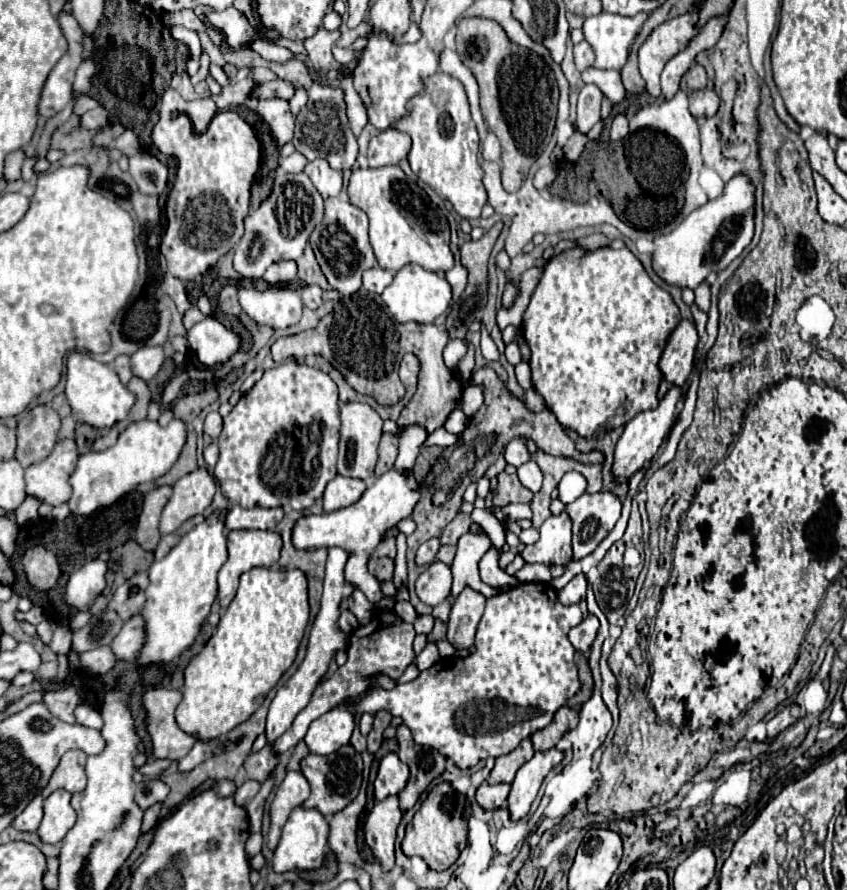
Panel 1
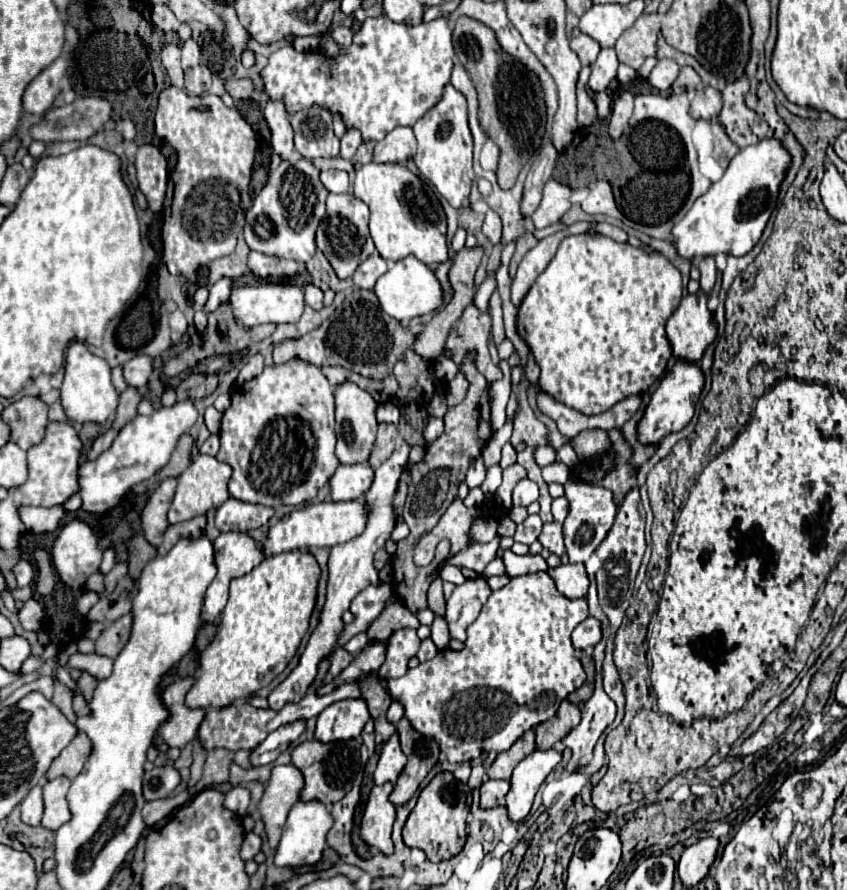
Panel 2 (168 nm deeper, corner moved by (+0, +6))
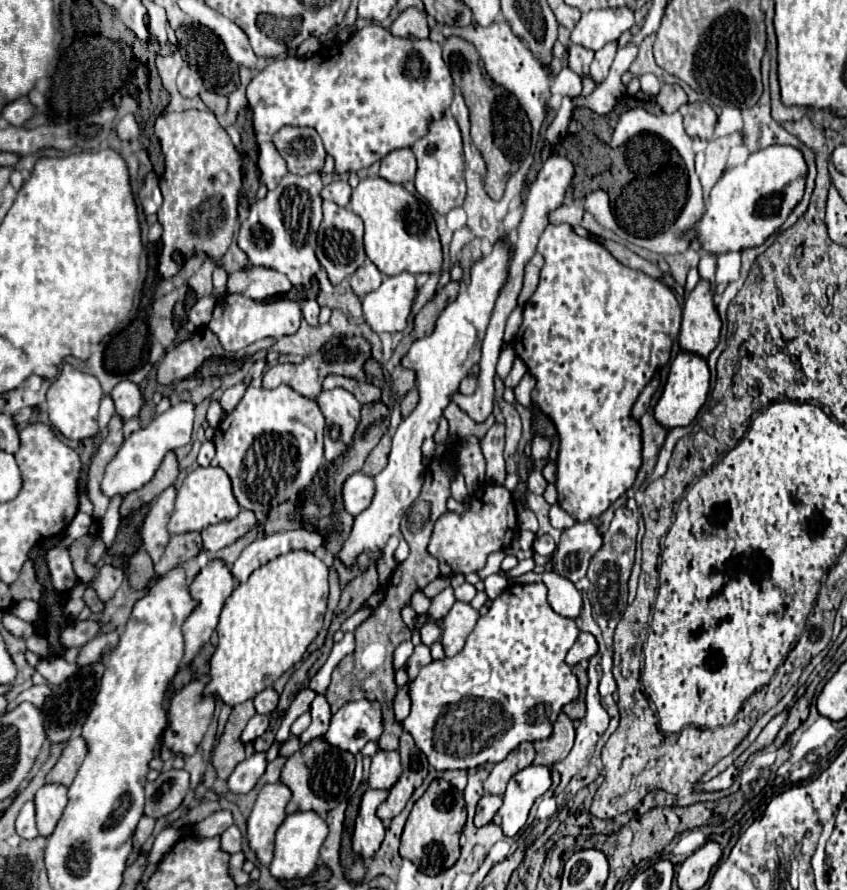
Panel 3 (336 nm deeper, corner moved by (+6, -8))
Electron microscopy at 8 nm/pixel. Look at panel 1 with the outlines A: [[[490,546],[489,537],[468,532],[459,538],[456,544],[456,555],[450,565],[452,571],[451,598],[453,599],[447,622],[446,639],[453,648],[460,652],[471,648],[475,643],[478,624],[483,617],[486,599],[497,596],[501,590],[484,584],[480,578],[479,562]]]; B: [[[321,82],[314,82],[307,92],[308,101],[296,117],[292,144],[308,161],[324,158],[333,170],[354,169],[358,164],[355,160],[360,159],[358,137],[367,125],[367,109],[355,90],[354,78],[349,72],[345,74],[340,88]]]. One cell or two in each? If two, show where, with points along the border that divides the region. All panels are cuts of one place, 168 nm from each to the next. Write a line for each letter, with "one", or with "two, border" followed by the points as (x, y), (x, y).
A: two, border (486, 598), (477, 590), (467, 585), (453, 601)
B: two, border (341, 87), (344, 92), (348, 121), (352, 132), (357, 137)

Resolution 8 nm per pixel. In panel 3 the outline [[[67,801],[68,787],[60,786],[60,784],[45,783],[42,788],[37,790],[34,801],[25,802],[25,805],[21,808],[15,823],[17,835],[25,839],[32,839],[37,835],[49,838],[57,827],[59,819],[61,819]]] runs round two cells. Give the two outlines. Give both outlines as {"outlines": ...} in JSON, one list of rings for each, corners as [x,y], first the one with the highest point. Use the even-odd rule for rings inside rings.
{"outlines":[[[[47,784],[37,790],[34,798],[36,827],[39,836],[49,838],[57,827],[68,801],[68,787]]],[[[27,801],[21,808],[15,823],[17,835],[21,838],[32,839],[37,837],[36,808],[34,801]]]]}

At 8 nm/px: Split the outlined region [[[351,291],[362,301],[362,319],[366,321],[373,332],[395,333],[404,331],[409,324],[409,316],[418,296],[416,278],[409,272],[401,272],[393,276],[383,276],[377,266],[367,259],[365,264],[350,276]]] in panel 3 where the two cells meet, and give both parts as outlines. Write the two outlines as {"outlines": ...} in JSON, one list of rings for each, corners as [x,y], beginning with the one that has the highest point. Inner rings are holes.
{"outlines":[[[[367,259],[365,264],[350,276],[349,285],[351,291],[361,300],[369,292],[377,290],[382,284],[382,279],[382,272],[371,260]]],[[[414,274],[383,276],[381,286],[361,299],[362,319],[378,335],[404,331],[417,296]]]]}

